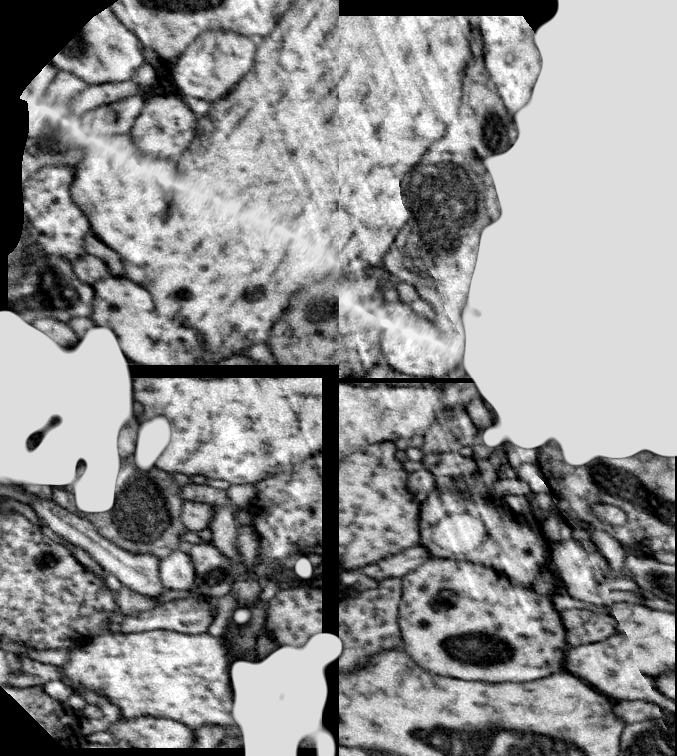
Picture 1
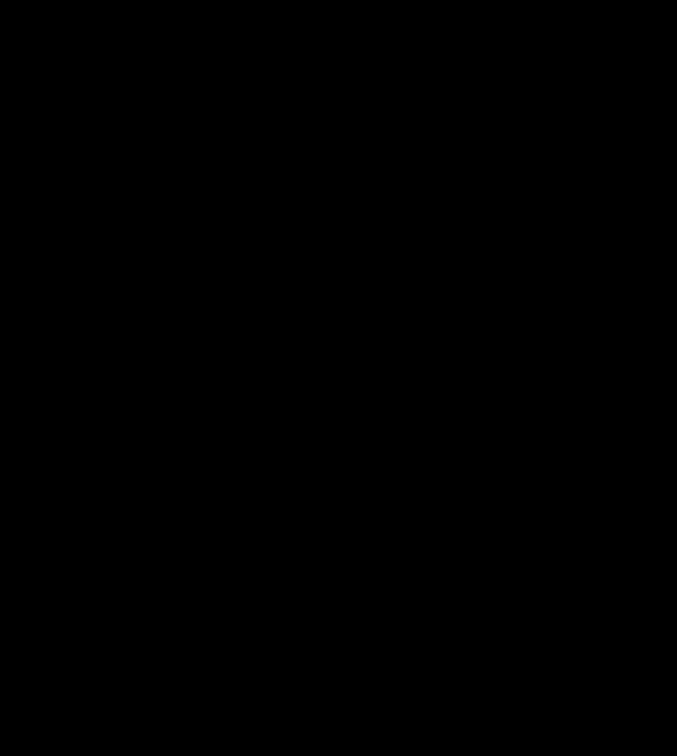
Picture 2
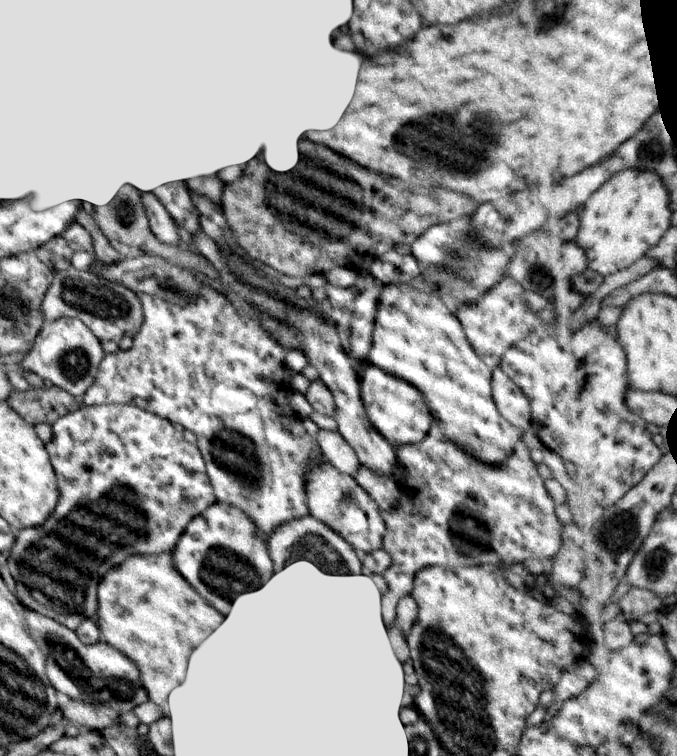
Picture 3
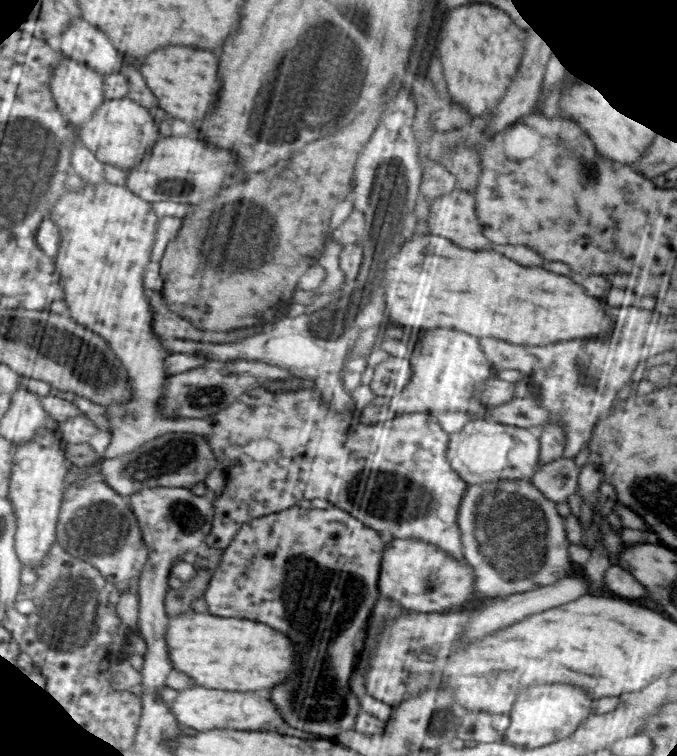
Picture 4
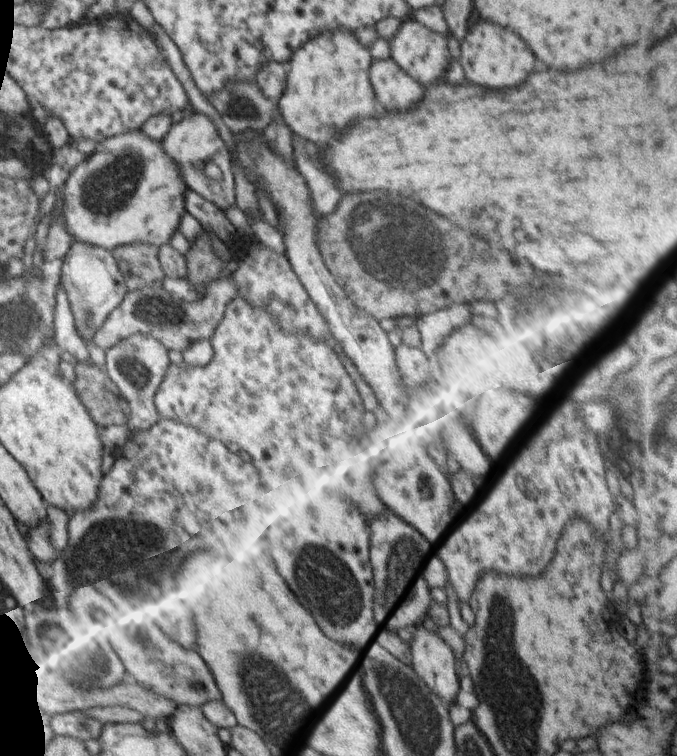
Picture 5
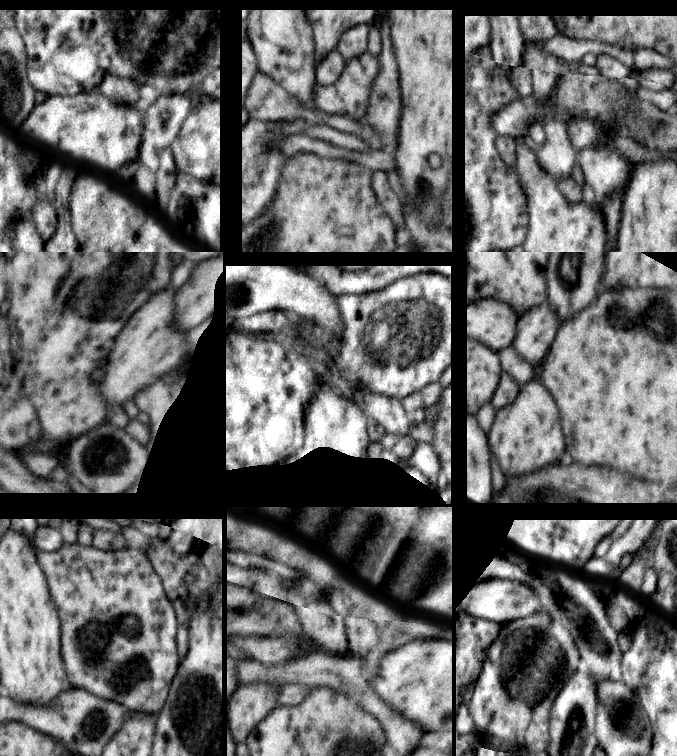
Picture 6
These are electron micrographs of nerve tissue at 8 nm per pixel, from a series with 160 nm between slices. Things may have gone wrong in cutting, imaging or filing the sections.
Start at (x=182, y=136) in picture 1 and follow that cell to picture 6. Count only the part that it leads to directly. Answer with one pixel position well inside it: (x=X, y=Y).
(x=213, y=139)

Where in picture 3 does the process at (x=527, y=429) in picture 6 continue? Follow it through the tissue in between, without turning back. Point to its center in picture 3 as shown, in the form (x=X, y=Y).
(x=377, y=20)

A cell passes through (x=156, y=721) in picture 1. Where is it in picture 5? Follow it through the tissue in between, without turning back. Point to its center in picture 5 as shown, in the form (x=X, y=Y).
(x=11, y=483)

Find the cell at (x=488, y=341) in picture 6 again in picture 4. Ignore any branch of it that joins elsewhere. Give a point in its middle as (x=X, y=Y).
(x=79, y=93)

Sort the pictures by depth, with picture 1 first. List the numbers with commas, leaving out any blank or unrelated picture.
1, 5, 3, 4, 6

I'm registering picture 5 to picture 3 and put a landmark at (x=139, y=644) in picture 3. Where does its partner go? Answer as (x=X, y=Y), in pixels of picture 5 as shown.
(x=226, y=646)

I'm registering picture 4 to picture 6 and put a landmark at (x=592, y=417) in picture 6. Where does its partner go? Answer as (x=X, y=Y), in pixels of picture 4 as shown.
(x=198, y=26)

